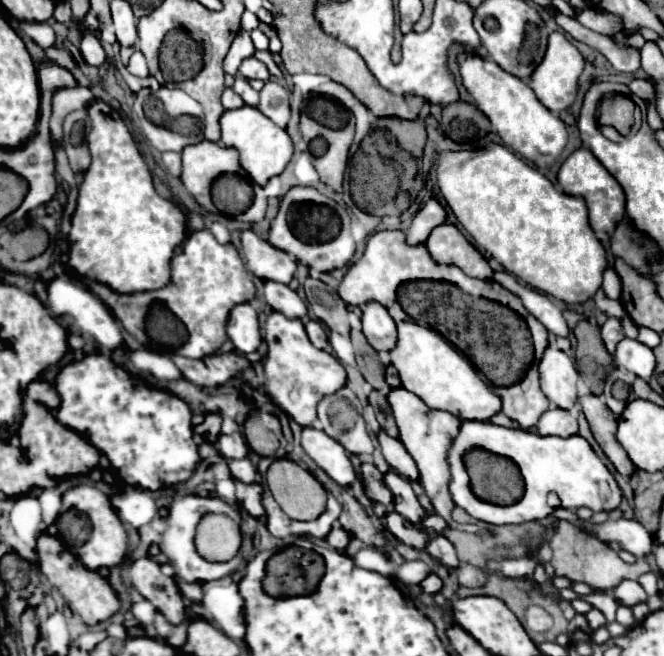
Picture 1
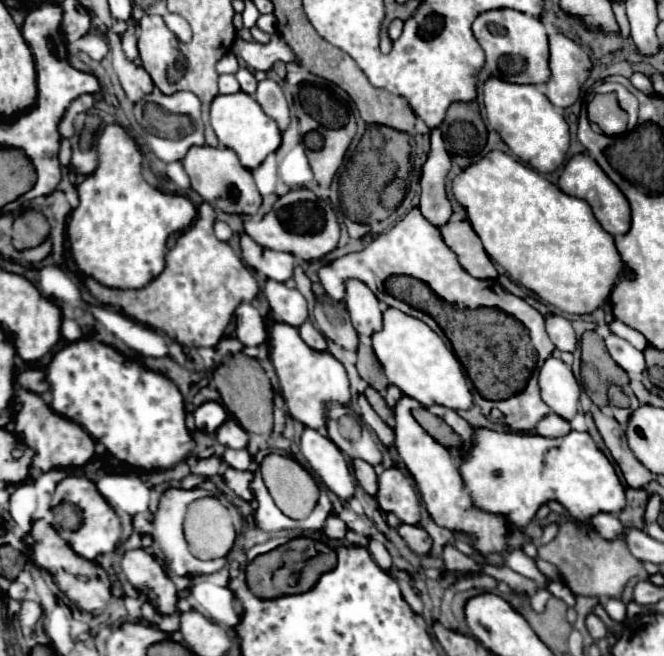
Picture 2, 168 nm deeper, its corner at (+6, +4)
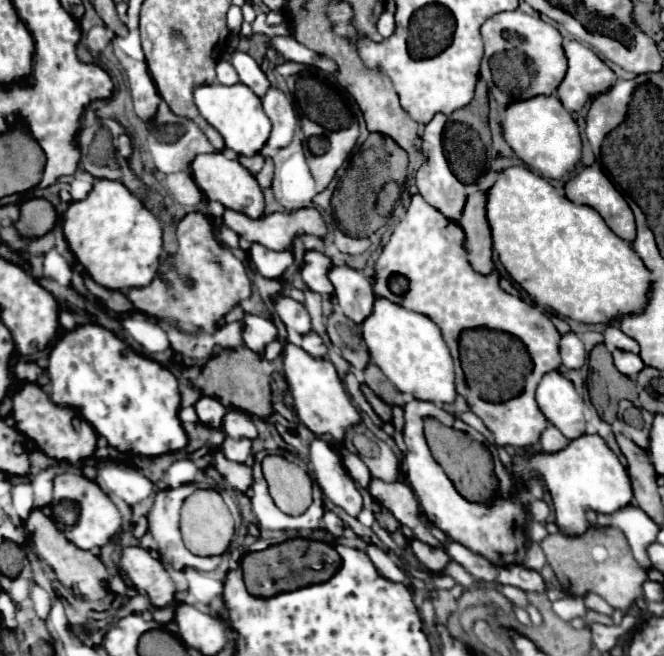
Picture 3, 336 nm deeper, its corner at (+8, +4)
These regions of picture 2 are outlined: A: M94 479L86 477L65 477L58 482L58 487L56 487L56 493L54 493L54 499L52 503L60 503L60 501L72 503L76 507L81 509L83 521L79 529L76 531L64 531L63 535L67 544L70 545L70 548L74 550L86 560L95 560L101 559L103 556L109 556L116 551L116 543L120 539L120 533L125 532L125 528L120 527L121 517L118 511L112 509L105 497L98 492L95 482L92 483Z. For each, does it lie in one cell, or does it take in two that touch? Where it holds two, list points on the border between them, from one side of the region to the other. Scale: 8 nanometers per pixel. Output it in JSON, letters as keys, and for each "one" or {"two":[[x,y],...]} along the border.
{"A":"one"}

